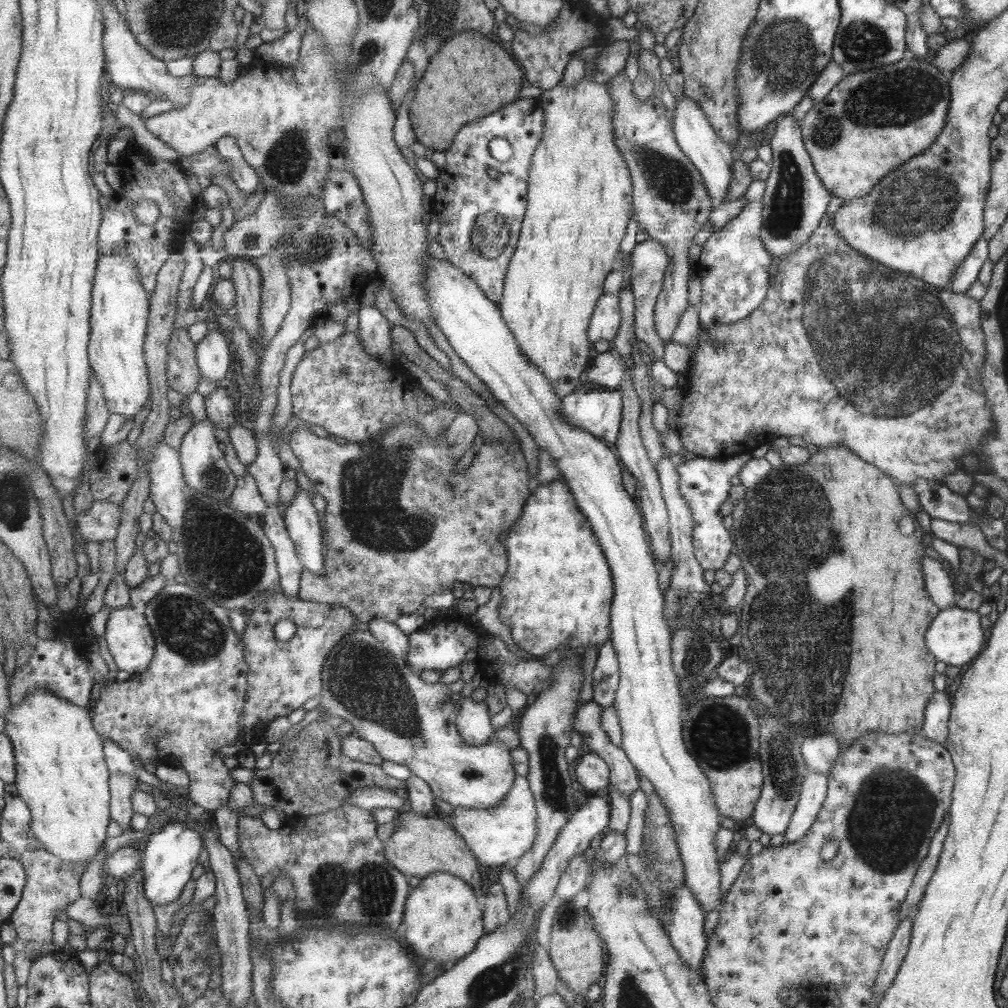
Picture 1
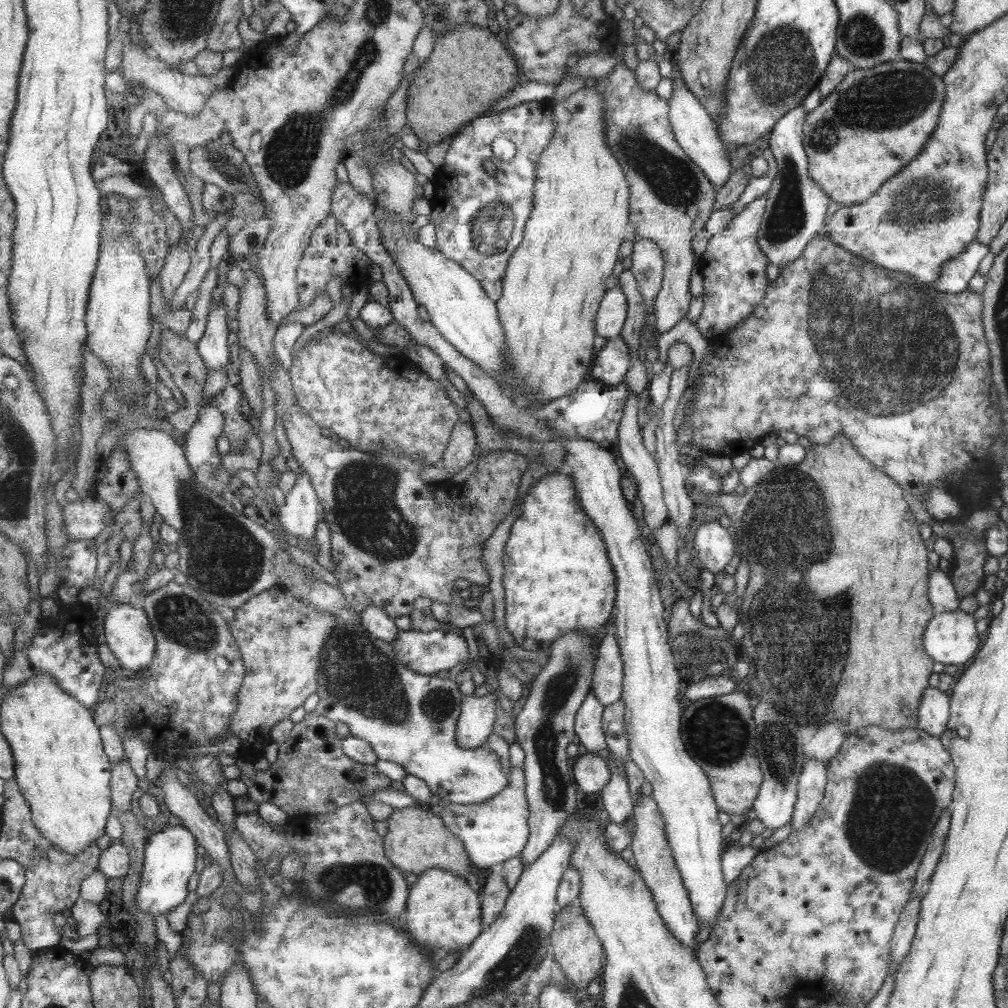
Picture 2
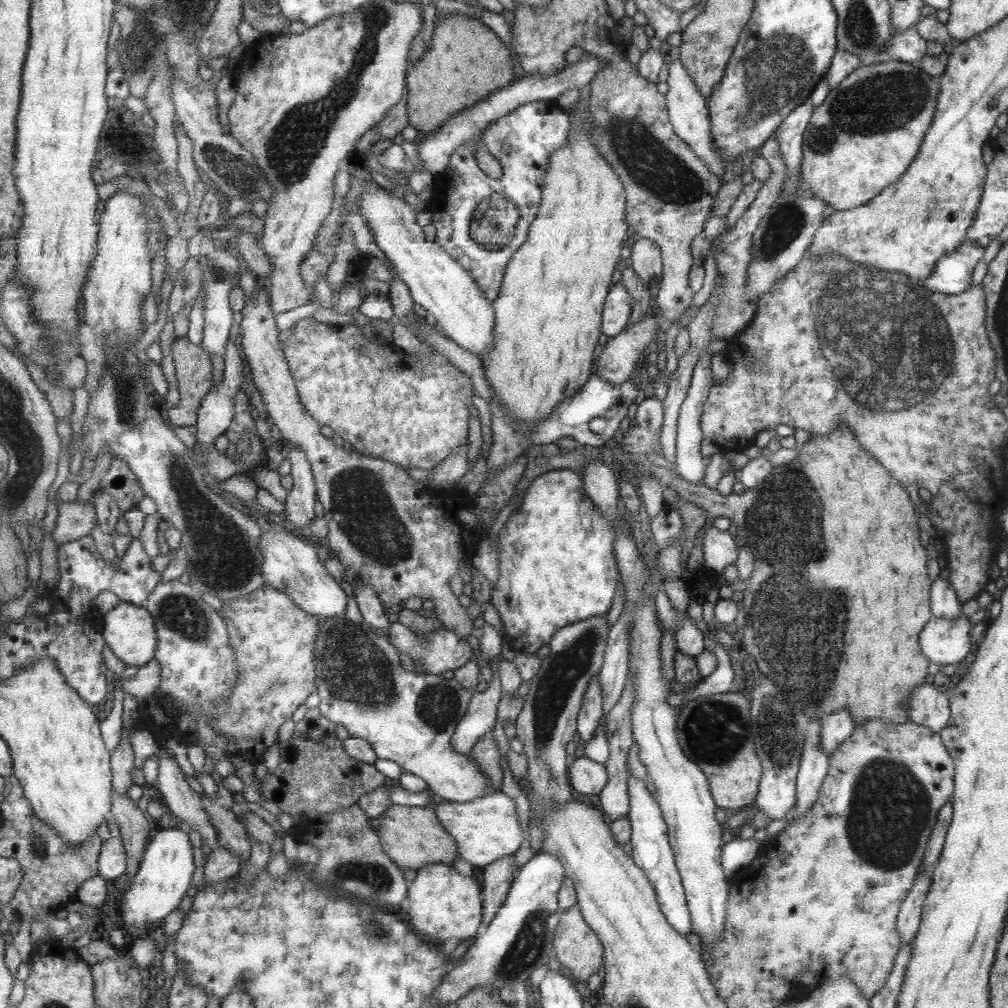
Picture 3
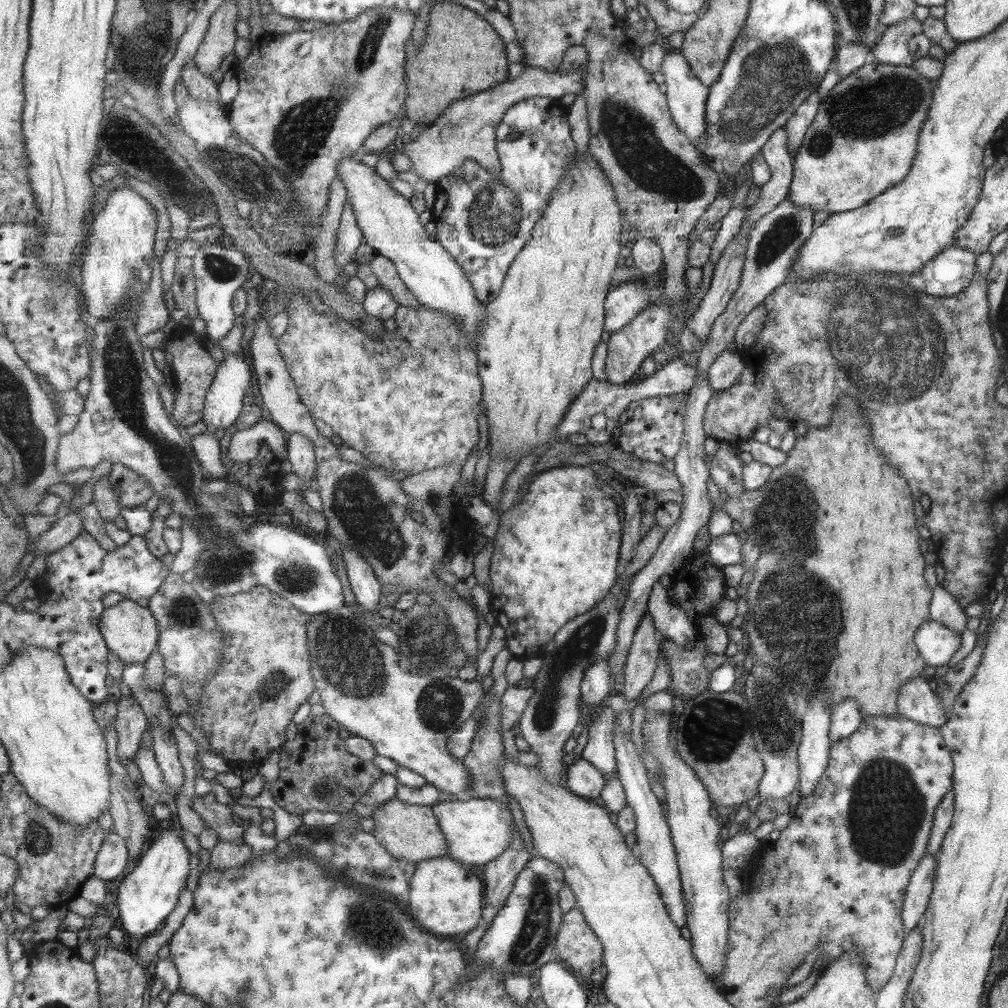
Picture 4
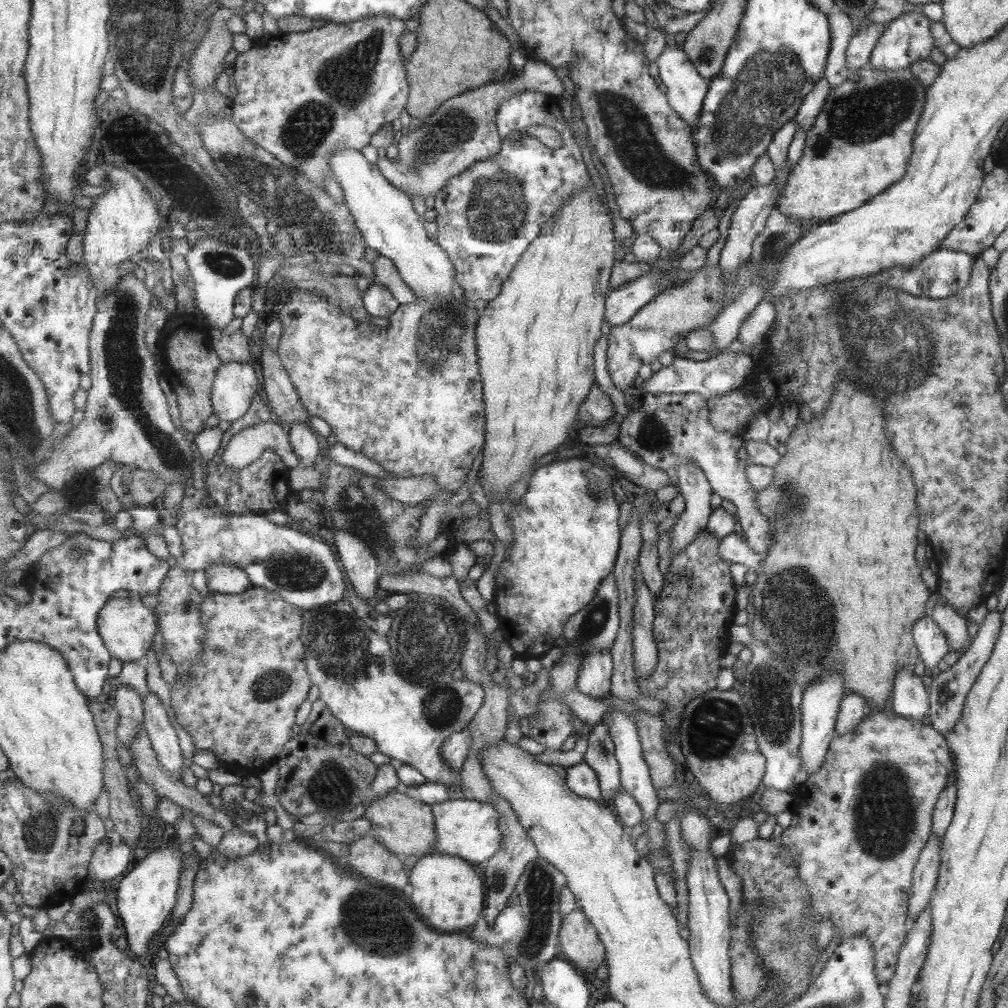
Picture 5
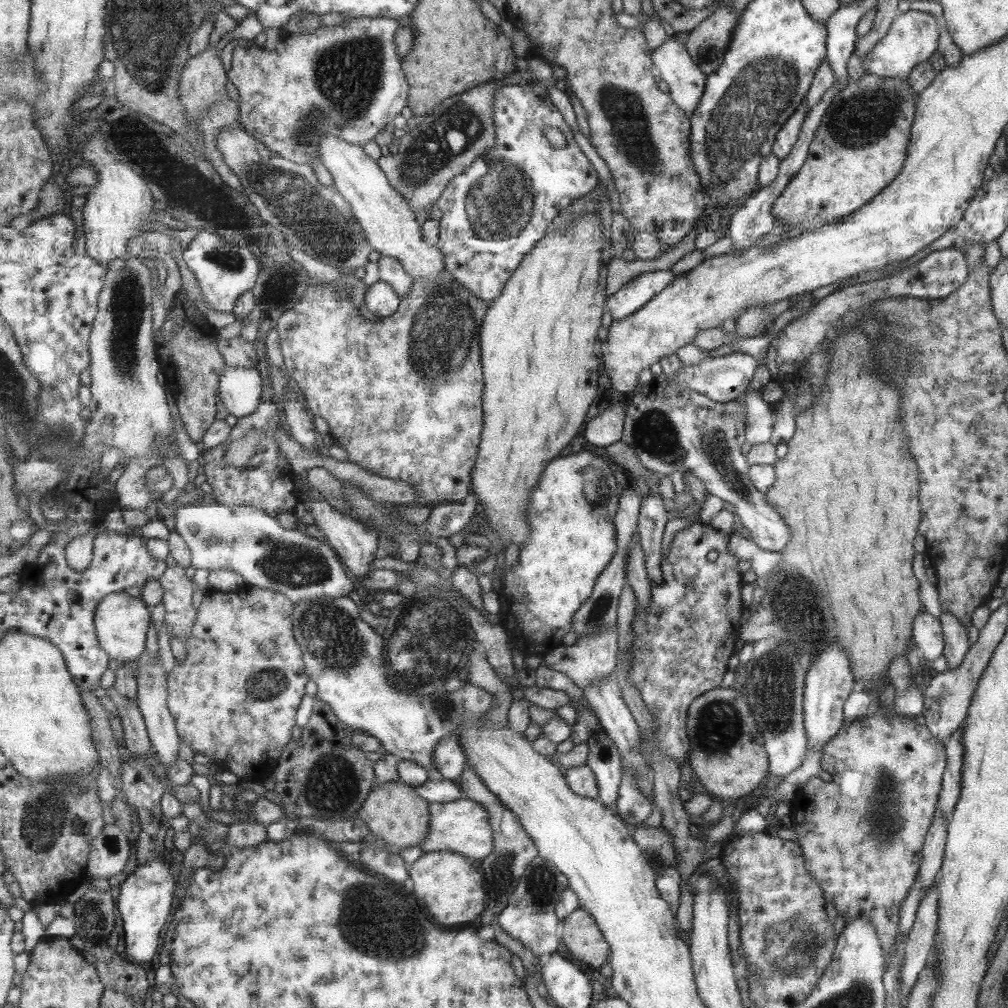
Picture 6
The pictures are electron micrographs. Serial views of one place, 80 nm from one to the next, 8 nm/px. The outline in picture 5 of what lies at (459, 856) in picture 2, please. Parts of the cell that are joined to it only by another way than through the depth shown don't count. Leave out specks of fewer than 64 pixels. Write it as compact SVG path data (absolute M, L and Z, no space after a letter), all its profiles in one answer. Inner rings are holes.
M395 789L385 796L374 798L365 812L364 818L371 822L372 833L381 844L388 847L390 851L397 853L400 857L415 854L424 857L435 853L437 833L436 819L432 806L411 798L401 789Z

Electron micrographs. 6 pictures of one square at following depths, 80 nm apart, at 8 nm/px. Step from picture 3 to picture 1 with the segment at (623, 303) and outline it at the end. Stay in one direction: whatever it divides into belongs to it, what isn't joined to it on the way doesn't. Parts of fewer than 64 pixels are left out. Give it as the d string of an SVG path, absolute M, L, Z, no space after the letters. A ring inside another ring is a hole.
M605 293L600 298L591 325L589 325L589 340L593 342L604 340L611 344L617 339L621 323L623 323L620 293Z

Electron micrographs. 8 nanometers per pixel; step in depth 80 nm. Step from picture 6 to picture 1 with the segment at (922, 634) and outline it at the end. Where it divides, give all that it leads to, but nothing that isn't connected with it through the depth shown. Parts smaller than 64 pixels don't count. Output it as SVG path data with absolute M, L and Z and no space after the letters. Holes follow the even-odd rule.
M953 606L933 617L925 642L929 642L929 652L937 662L961 666L980 654L985 638L979 628L979 616Z

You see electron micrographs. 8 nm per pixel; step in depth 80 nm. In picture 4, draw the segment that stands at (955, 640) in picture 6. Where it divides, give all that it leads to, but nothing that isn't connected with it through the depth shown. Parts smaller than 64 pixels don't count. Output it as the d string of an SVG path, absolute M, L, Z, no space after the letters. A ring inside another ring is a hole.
M940 585L933 589L932 601L929 605L929 619L940 622L949 630L961 634L965 630L966 616L956 599L947 590L940 588Z

